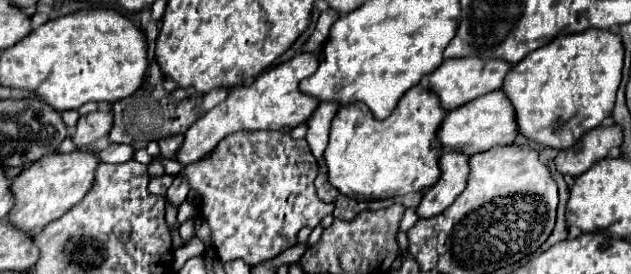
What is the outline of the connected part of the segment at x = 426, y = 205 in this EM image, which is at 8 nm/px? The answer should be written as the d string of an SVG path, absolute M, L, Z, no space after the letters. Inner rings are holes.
M445 152L439 158L441 178L425 194L417 206L419 218L433 218L441 214L465 190L469 174L469 158L459 152Z

